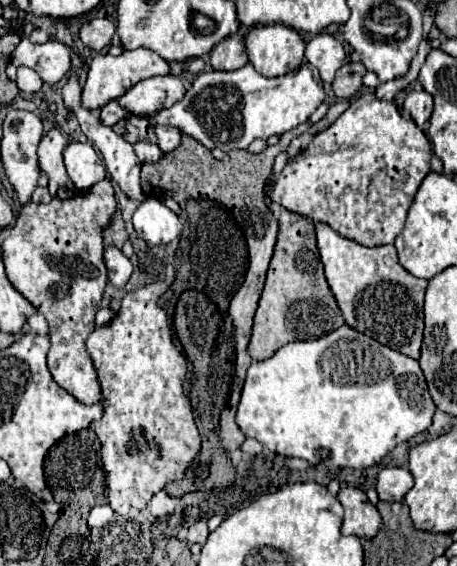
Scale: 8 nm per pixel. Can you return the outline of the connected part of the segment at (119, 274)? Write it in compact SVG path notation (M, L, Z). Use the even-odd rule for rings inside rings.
M115 247L105 249L105 263L109 269L109 283L117 289L125 287L125 283L131 277L131 261Z

